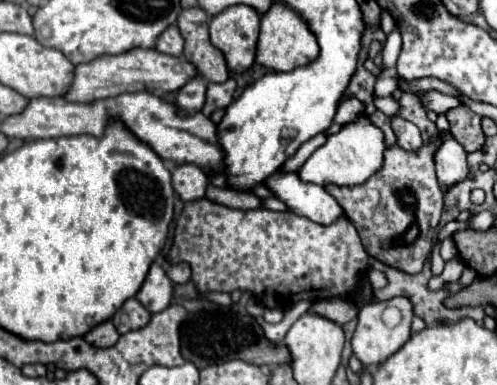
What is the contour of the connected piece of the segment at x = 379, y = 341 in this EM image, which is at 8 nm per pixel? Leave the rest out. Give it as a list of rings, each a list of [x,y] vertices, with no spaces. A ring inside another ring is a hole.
[[[394,297],[390,301],[382,301],[382,303],[368,303],[368,305],[362,305],[360,307],[360,313],[358,313],[358,327],[354,331],[354,337],[352,337],[352,351],[354,351],[354,357],[358,357],[364,365],[370,365],[370,367],[376,367],[380,363],[384,363],[390,355],[394,355],[408,339],[410,339],[410,323],[412,323],[412,303],[406,299],[406,297]],[[386,307],[398,307],[400,313],[402,313],[402,321],[396,325],[396,327],[386,327],[384,321],[382,321],[382,311]]]

